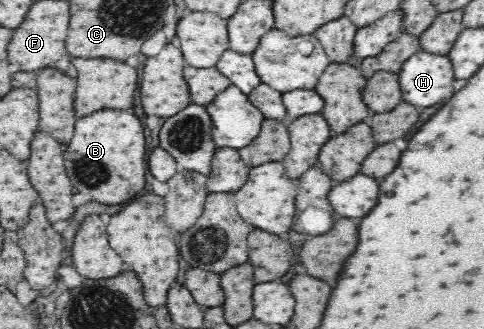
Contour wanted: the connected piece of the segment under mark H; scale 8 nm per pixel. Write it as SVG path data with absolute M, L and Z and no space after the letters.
M418 52L402 64L402 72L397 74L404 100L414 106L428 108L454 94L454 70L446 56Z

